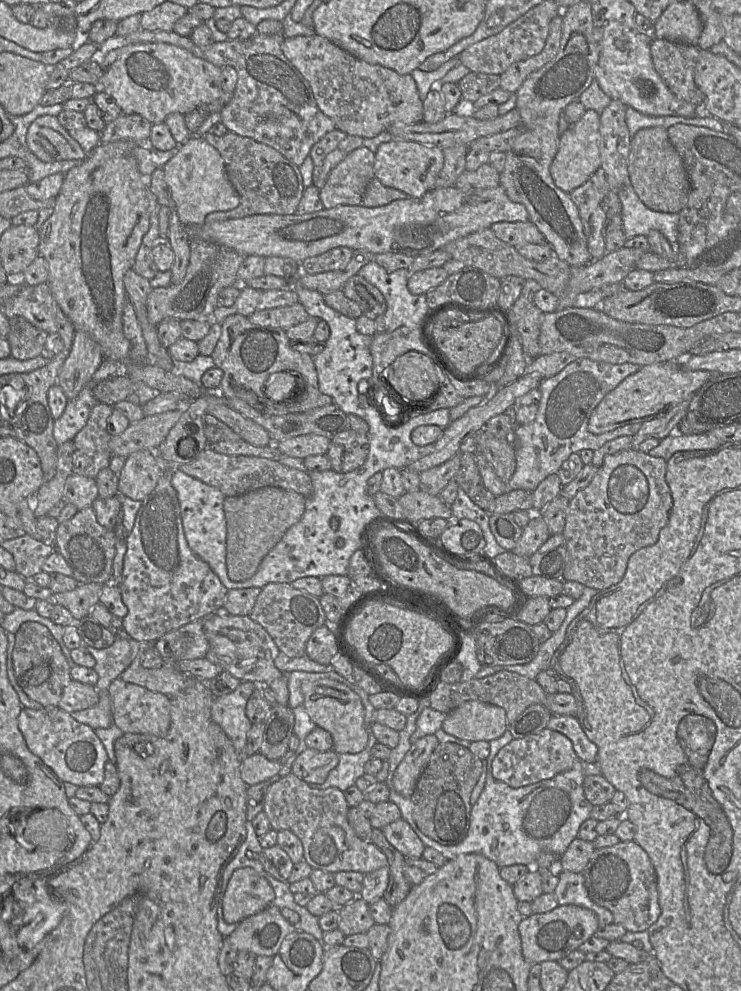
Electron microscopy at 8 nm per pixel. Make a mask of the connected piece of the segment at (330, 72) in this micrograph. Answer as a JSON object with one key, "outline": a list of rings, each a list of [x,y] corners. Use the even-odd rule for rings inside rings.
{"outline":[[[317,34],[285,38],[281,49],[286,58],[309,82],[319,109],[334,122],[338,130],[347,135],[372,138],[394,123],[423,122],[423,101],[411,74],[401,75],[381,65],[367,63]]]}

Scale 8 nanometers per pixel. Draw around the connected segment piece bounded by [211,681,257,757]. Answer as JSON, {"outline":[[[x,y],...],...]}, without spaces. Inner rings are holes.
{"outline":[[[241,681],[233,692],[215,698],[211,707],[212,719],[222,728],[242,757],[247,734],[252,727],[246,715],[246,705],[256,688],[257,685],[251,681]]]}

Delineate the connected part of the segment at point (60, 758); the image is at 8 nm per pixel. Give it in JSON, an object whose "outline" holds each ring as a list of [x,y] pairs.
{"outline":[[[58,706],[41,709],[23,707],[18,716],[18,728],[28,749],[63,782],[78,787],[99,787],[103,782],[104,767],[109,759],[102,742],[91,727],[79,723],[66,711]]]}

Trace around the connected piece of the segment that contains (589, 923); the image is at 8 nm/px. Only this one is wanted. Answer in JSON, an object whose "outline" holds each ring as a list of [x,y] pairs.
{"outline":[[[558,905],[549,912],[531,914],[518,926],[523,956],[530,964],[559,961],[592,937],[598,927],[596,914],[576,905]]]}

